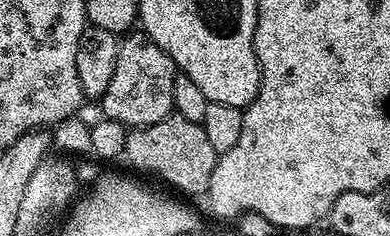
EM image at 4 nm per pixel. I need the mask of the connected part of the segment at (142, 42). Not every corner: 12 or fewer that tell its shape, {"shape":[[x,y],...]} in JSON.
{"shape":[[144,32],[118,47],[99,100],[126,127],[174,112],[178,72]]}

